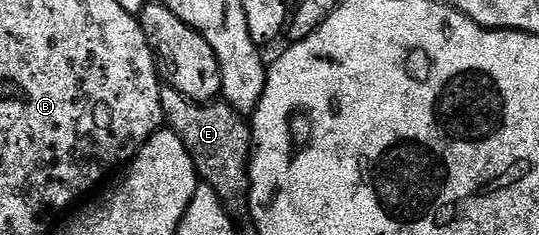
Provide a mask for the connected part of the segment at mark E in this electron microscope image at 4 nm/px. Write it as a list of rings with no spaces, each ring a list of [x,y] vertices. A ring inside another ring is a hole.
[[[167,86],[161,87],[160,97],[167,127],[178,134],[178,138],[182,138],[182,146],[186,146],[194,162],[197,177],[212,187],[229,213],[243,213],[248,207],[246,173],[252,155],[252,134],[245,117],[229,104],[197,104],[195,100],[187,100],[182,94],[178,94],[178,90]]]

